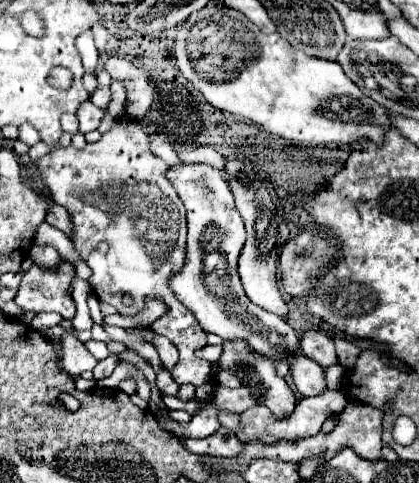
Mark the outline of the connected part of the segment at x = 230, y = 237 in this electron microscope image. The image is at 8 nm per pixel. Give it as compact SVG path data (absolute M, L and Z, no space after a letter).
M177 163L167 169L167 179L177 189L187 209L189 225L185 267L171 279L171 289L177 293L179 301L195 313L199 325L207 333L215 333L225 341L243 339L251 343L251 349L257 355L267 355L275 361L279 357L301 353L299 333L291 329L285 319L263 311L255 303L251 303L241 287L237 259L245 243L245 229L243 219L235 209L233 193L223 179L223 173L203 163Z

